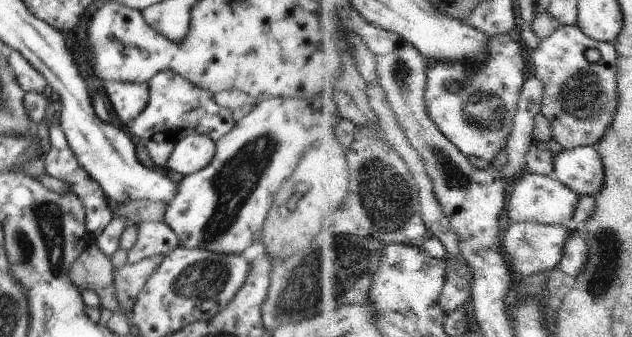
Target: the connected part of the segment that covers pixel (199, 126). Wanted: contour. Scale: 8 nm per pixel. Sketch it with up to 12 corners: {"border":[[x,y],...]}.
{"border":[[169,71],[148,84],[130,137],[176,144],[198,134],[216,143],[232,110]]}

